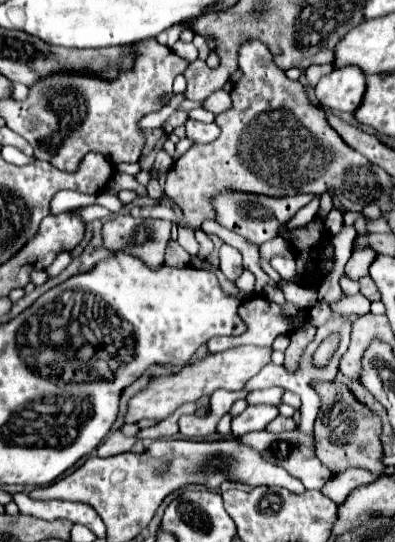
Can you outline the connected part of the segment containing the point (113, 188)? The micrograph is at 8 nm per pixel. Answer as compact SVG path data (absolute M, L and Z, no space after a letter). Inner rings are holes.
M114 174L112 180L106 186L106 192L110 194L118 194L120 190L134 190L138 196L146 194L146 186L142 186L134 176L128 174Z

